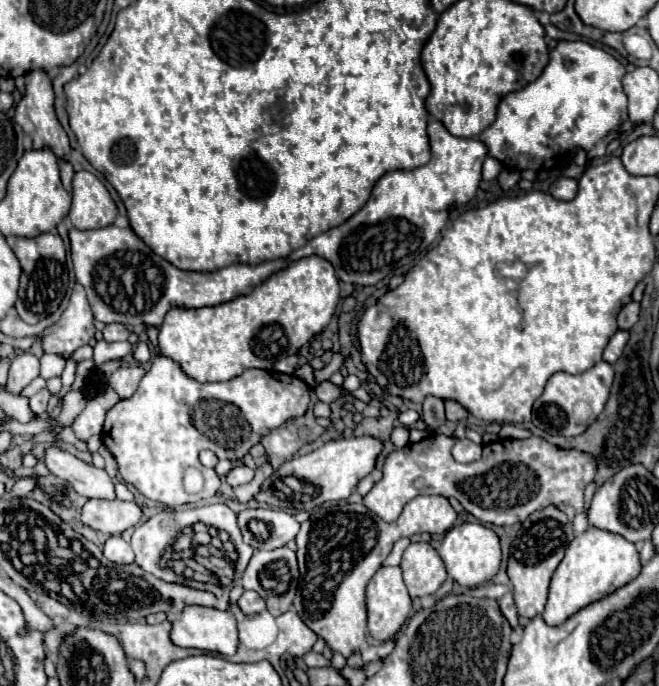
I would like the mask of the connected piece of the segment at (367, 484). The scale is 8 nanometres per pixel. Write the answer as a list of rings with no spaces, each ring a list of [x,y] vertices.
[[[374,469],[370,475],[366,475],[366,477],[364,477],[364,479],[358,483],[356,491],[358,491],[358,493],[364,497],[364,495],[366,495],[366,493],[368,493],[368,491],[370,491],[370,489],[372,489],[372,487],[374,487],[374,485],[380,481],[380,479],[382,479],[382,471]]]

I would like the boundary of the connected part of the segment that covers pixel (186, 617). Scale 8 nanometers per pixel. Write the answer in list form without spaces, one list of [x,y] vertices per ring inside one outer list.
[[[190,605],[172,623],[172,643],[220,655],[234,655],[238,649],[236,619],[228,611]]]

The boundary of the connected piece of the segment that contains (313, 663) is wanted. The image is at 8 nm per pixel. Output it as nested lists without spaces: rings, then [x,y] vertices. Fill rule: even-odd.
[[[310,651],[308,655],[304,655],[302,659],[304,659],[304,663],[306,663],[308,667],[328,667],[328,665],[330,665],[328,659],[324,659],[320,653],[314,653],[314,651]]]

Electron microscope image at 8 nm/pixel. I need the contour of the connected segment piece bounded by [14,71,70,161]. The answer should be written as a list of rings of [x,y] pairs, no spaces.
[[[30,71],[26,75],[26,95],[16,105],[16,123],[32,137],[34,149],[50,149],[58,161],[70,159],[70,145],[64,129],[60,127],[56,113],[54,113],[54,93],[52,93],[52,81],[46,71]]]

